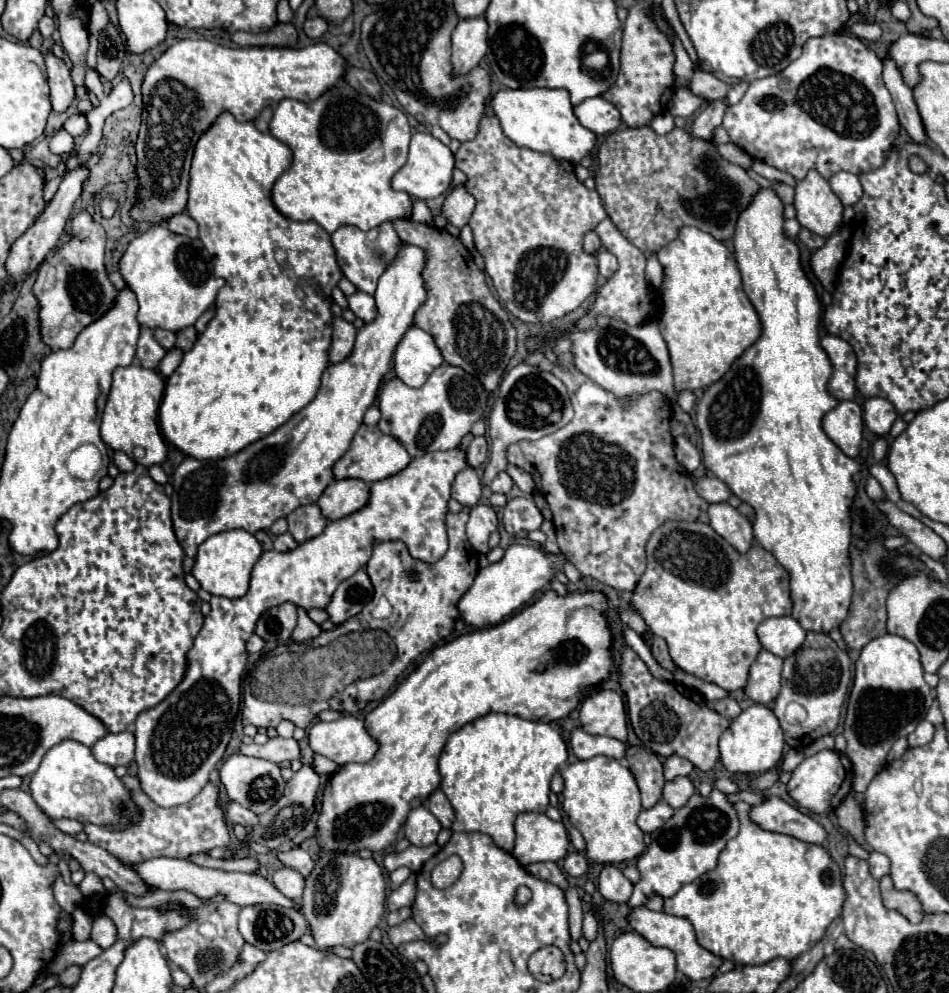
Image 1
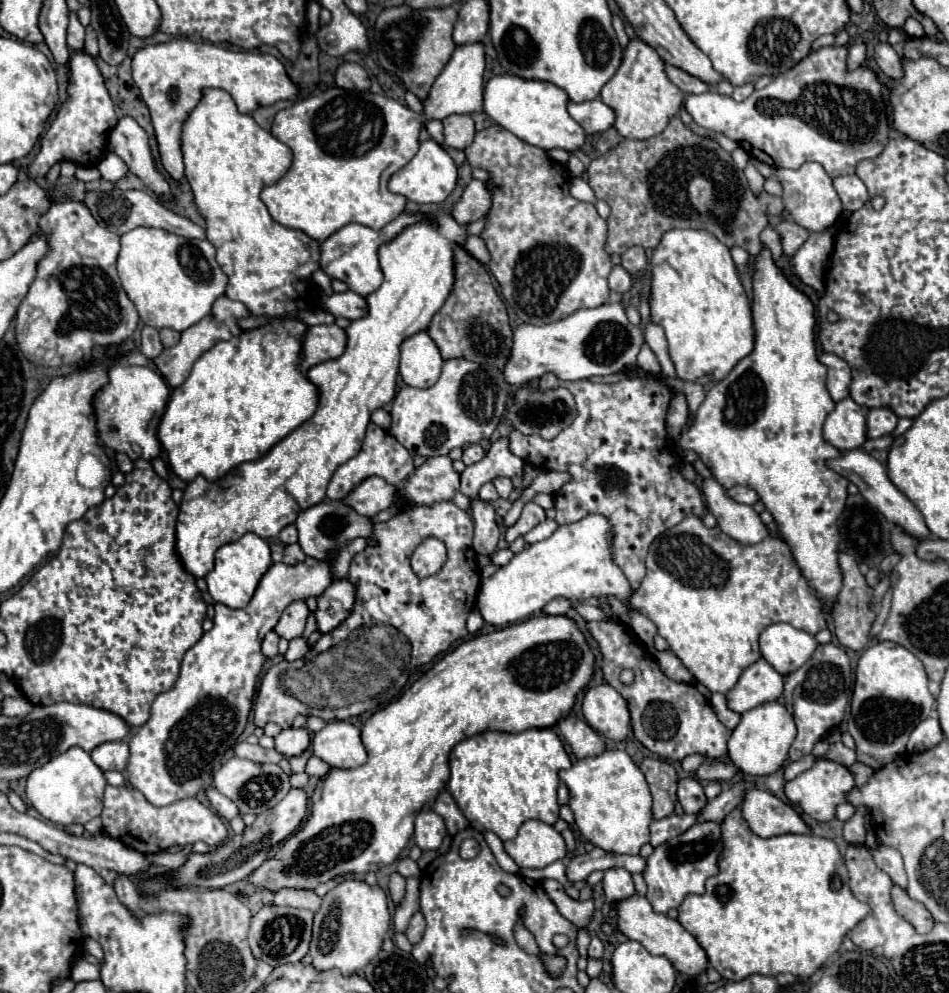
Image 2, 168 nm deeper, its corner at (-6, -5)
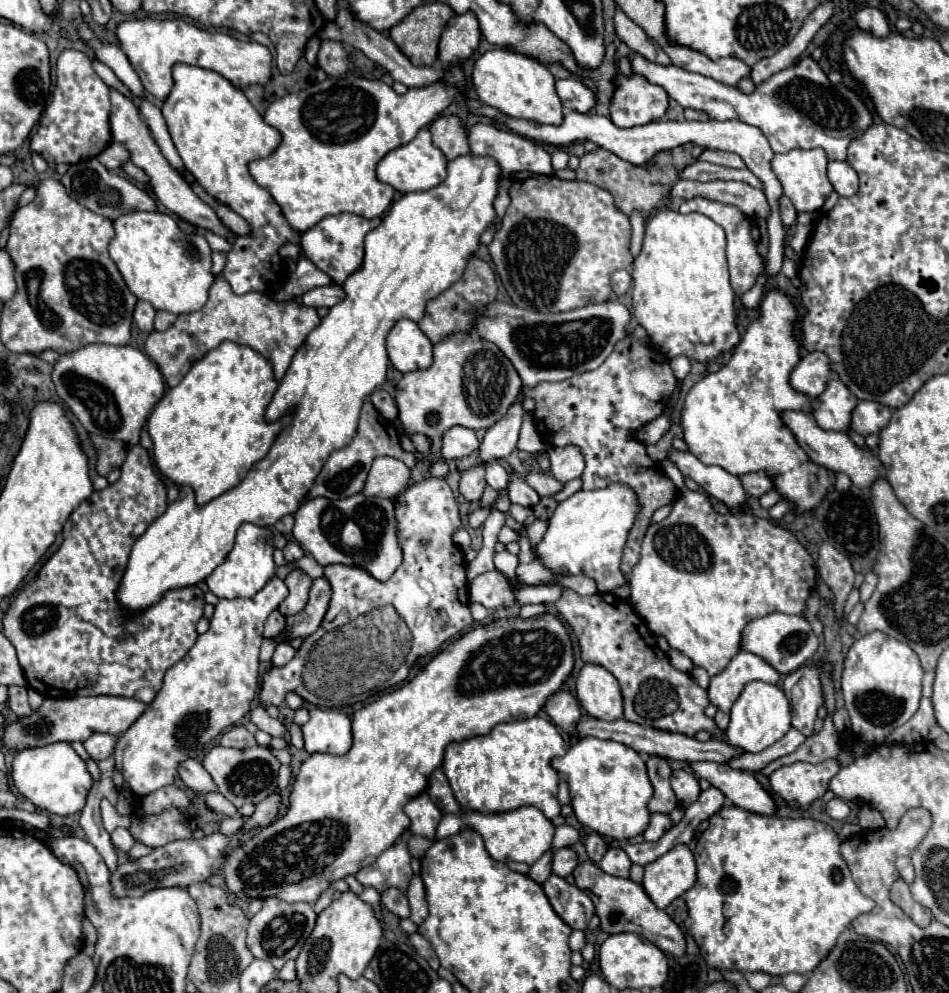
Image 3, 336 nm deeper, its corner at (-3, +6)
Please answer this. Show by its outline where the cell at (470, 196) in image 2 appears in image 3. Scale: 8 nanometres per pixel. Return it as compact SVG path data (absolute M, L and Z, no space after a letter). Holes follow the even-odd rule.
M477 123L469 129L469 147L473 155L491 155L499 163L505 177L510 177L514 172L529 171L529 173L539 173L539 175L553 175L551 167L551 157L545 149L535 145L531 139L521 137L511 131L501 131L493 125Z

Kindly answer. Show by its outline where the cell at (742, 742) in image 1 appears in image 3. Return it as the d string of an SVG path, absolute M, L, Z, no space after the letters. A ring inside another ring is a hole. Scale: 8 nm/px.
M763 681L747 683L739 699L733 703L729 715L731 715L731 721L729 721L729 727L725 729L727 741L735 747L743 747L749 753L759 753L771 747L791 729L791 707L787 703L787 697L777 685L763 683Z

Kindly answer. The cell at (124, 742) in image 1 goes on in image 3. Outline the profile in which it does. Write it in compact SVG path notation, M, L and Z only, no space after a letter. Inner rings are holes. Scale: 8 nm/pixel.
M93 733L83 745L89 753L91 759L95 761L103 761L107 757L111 757L113 749L115 749L115 743L117 743L117 737L113 735L107 735L107 733Z

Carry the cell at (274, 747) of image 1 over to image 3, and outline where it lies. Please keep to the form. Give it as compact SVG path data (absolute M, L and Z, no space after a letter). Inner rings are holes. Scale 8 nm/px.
M235 725L235 727L231 727L231 729L221 733L219 745L235 747L235 749L247 749L247 747L255 747L257 741L255 741L255 737L243 725Z

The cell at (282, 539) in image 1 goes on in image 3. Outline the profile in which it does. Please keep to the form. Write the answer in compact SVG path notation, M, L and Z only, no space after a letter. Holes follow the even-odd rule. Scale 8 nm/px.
M289 541L287 545L285 545L285 549L283 549L283 555L285 555L285 561L297 561L297 559L301 559L303 557L303 549L297 545L297 543L293 543L293 541Z

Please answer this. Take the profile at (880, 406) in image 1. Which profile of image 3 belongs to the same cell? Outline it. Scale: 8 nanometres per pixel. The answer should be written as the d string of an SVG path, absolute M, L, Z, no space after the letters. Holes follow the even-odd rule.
M859 401L851 413L851 429L863 437L879 433L891 419L891 409L875 401Z

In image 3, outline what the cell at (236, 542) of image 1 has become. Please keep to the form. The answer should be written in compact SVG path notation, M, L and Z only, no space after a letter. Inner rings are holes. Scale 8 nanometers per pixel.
M243 523L235 537L235 547L227 555L227 559L207 577L207 585L211 593L219 599L237 599L237 597L253 597L261 591L267 581L275 575L275 561L273 561L273 533L267 527Z

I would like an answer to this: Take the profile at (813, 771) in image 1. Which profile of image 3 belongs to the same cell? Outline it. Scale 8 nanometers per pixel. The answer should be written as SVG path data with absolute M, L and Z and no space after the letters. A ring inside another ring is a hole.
M829 759L823 763L793 763L779 767L769 775L771 789L789 805L809 809L809 805L823 797L831 777L839 771L839 761Z

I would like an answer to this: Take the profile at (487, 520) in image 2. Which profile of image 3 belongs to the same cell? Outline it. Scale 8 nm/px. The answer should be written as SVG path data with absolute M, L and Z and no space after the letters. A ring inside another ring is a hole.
M473 465L469 469L465 469L461 473L459 479L459 493L467 499L467 501L479 501L479 497L483 495L485 489L485 467L481 465Z

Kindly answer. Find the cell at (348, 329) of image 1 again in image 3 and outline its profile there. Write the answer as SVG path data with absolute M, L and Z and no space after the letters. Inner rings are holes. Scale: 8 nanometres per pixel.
M217 275L215 283L209 289L209 301L205 303L205 307L195 313L179 315L167 331L153 331L145 341L145 351L157 363L169 387L175 387L187 375L195 361L203 359L223 341L251 347L253 351L263 355L271 363L275 379L281 381L287 367L291 365L295 351L303 345L305 337L319 323L321 319L313 307L305 307L295 299L277 303L265 293L235 295L231 285L221 275Z

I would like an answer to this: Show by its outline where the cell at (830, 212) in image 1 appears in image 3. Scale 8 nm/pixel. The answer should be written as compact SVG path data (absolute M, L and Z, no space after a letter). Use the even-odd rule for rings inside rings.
M791 149L787 153L777 153L771 161L771 169L781 181L785 195L791 199L797 213L819 211L827 195L833 191L827 179L827 155L823 149Z

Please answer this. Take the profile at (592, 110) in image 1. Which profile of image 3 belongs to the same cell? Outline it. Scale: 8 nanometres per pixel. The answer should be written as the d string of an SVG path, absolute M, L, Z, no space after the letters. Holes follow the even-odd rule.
M557 79L555 89L557 89L557 95L565 109L587 113L595 107L593 91L577 79Z

